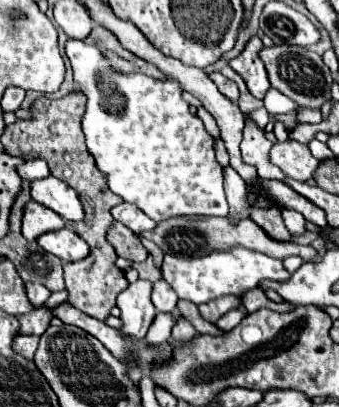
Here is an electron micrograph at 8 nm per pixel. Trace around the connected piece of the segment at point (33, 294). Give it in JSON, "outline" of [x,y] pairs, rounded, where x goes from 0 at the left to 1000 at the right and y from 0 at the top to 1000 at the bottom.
{"outline":[[[77,695],[77,720],[83,720],[83,735],[100,754],[124,754],[136,744],[136,735],[147,730],[147,715],[112,695]]]}

